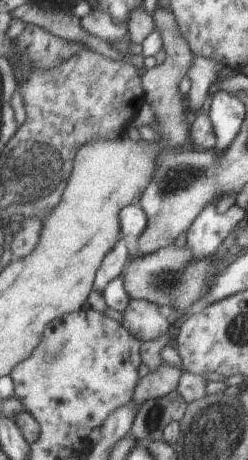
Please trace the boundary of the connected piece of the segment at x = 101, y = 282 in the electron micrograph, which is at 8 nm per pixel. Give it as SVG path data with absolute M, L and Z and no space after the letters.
M123 235L106 255L105 261L99 266L94 288L98 289L101 294L114 278L118 278L118 276L125 273L131 258L128 247L129 244L126 243Z

